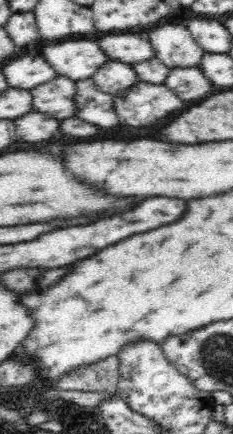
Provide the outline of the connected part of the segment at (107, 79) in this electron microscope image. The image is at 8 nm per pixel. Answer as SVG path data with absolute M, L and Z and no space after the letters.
M107 62L101 70L92 74L92 79L99 86L99 90L107 94L119 94L137 84L137 74L133 66L123 62Z

